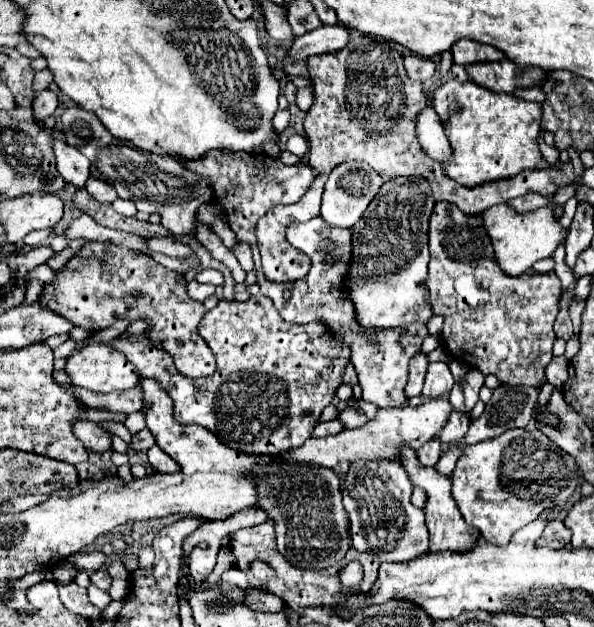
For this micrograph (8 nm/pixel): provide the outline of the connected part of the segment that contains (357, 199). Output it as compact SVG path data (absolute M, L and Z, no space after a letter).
M364 162L340 164L338 168L334 168L330 172L330 176L326 180L324 194L322 194L320 218L324 218L328 222L328 226L352 228L360 220L360 216L364 214L368 204L372 202L372 198L380 190L380 186L382 186L382 178L376 176L376 172L368 164L364 164Z

